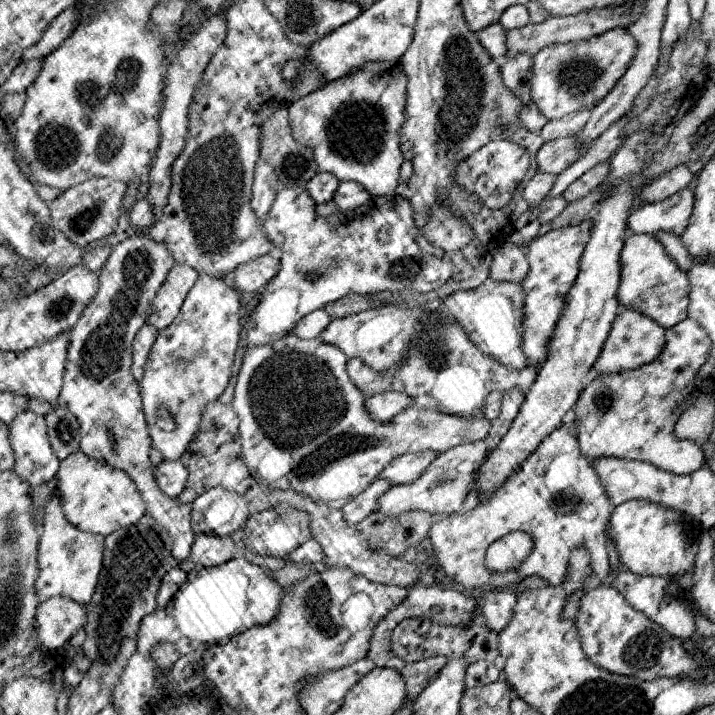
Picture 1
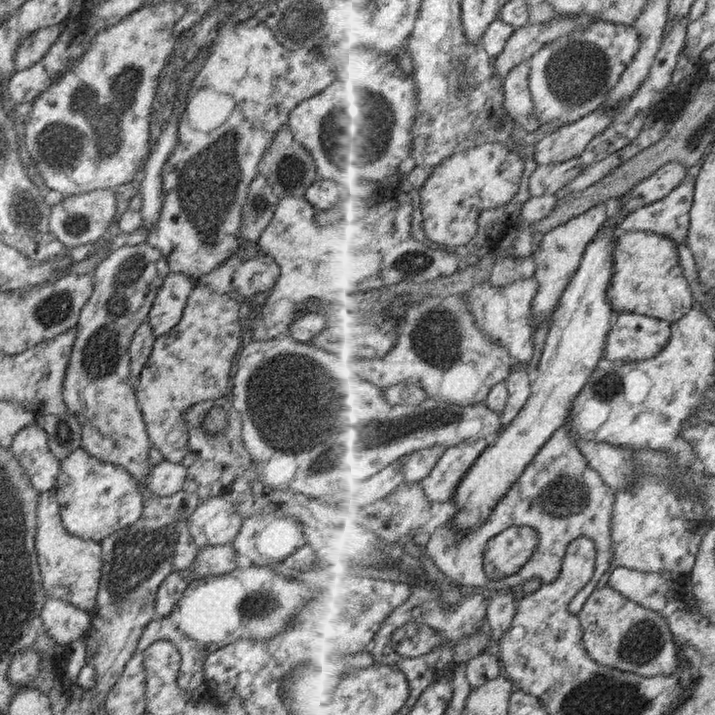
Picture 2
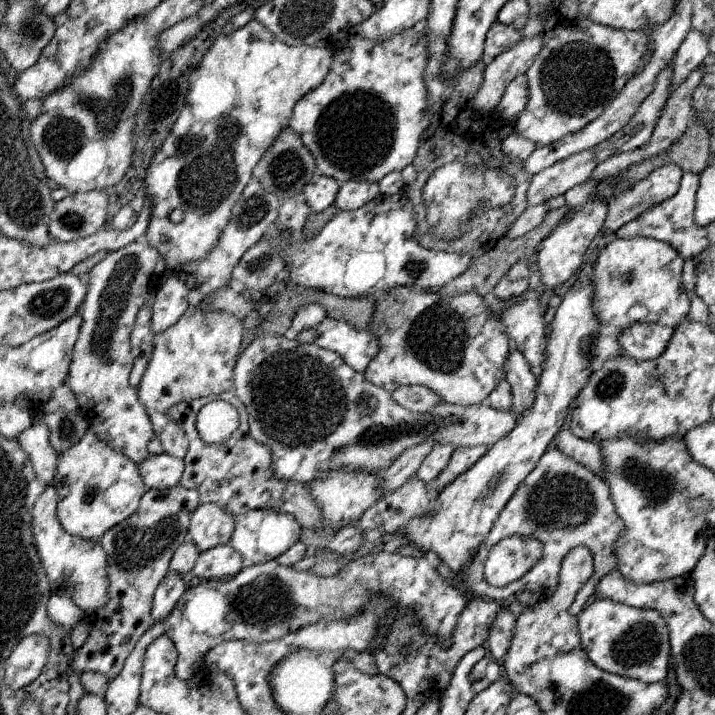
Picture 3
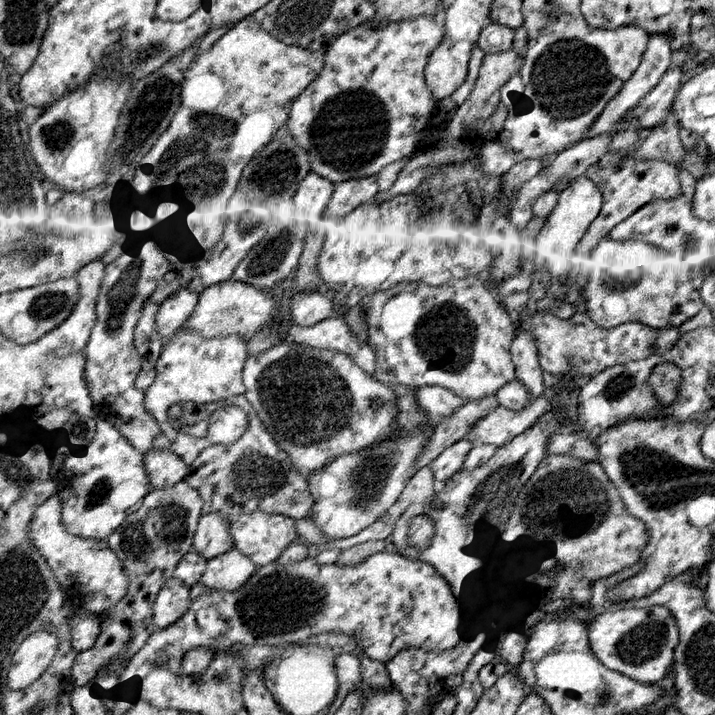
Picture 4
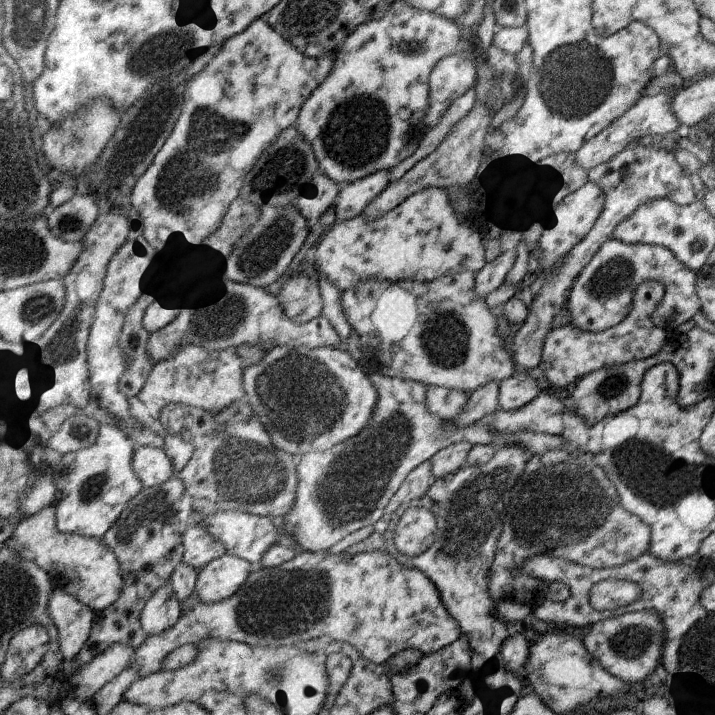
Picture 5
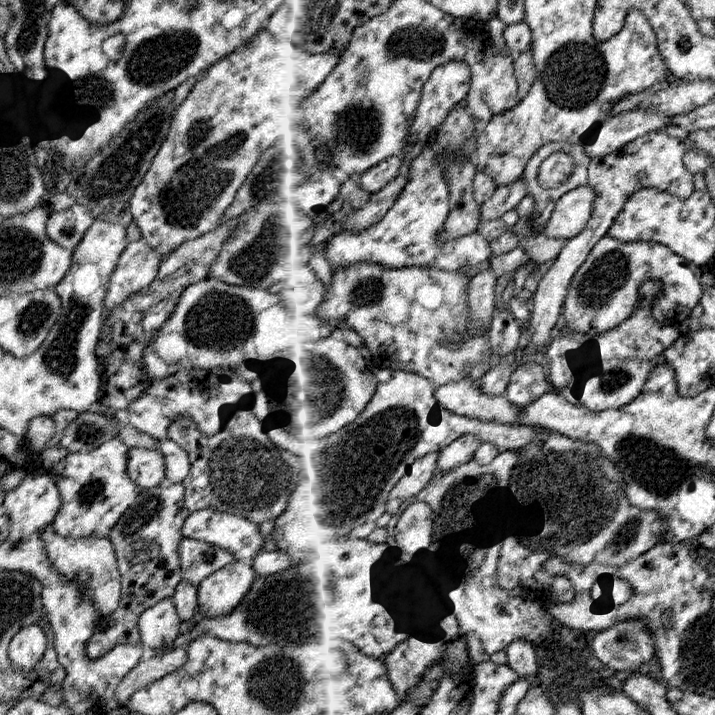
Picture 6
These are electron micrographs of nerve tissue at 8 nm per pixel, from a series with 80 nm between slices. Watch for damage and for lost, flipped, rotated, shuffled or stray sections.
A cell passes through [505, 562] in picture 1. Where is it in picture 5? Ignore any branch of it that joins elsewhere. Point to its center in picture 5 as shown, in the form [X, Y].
[711, 659]

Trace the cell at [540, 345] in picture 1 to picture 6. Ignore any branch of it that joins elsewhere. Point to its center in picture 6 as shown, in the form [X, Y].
[575, 210]

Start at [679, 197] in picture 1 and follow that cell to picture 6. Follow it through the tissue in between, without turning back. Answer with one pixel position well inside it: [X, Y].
[693, 227]

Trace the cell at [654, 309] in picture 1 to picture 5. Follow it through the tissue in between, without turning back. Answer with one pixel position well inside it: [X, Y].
[603, 296]

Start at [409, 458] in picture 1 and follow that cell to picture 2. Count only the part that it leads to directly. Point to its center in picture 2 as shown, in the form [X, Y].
[418, 466]

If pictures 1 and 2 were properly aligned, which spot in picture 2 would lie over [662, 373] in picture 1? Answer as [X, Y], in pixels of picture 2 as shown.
[663, 368]

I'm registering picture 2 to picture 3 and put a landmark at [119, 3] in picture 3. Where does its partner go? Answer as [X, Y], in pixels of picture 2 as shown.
[118, 8]

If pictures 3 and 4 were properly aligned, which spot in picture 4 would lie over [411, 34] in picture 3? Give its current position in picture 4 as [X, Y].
[404, 34]

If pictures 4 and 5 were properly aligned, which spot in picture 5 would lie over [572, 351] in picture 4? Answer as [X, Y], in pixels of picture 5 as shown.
[565, 351]

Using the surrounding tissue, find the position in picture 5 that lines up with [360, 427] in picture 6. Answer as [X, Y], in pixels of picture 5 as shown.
[360, 431]

